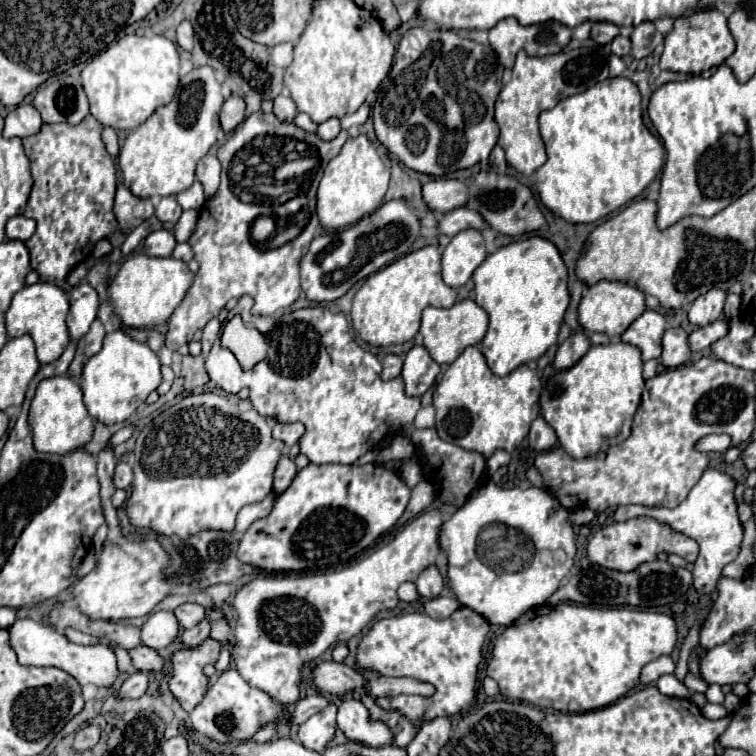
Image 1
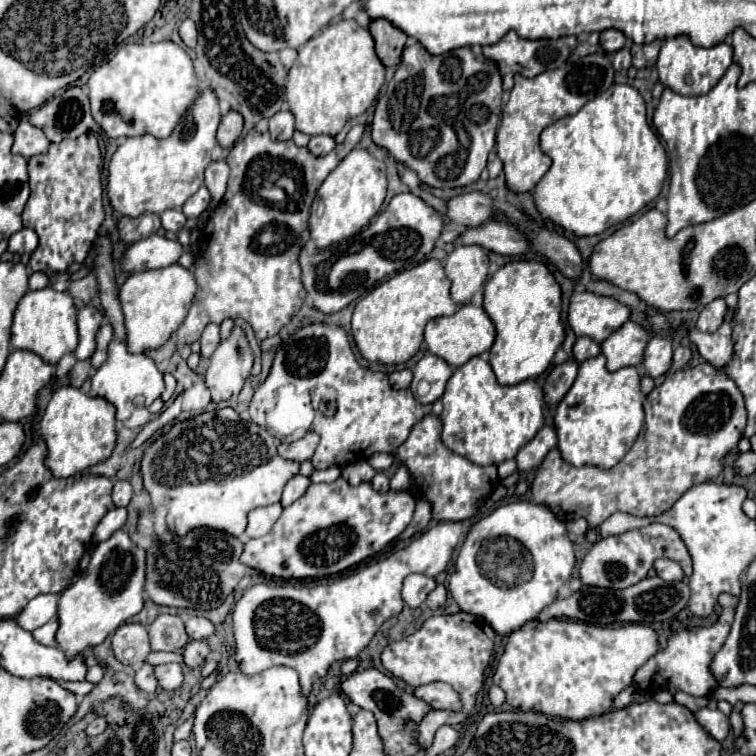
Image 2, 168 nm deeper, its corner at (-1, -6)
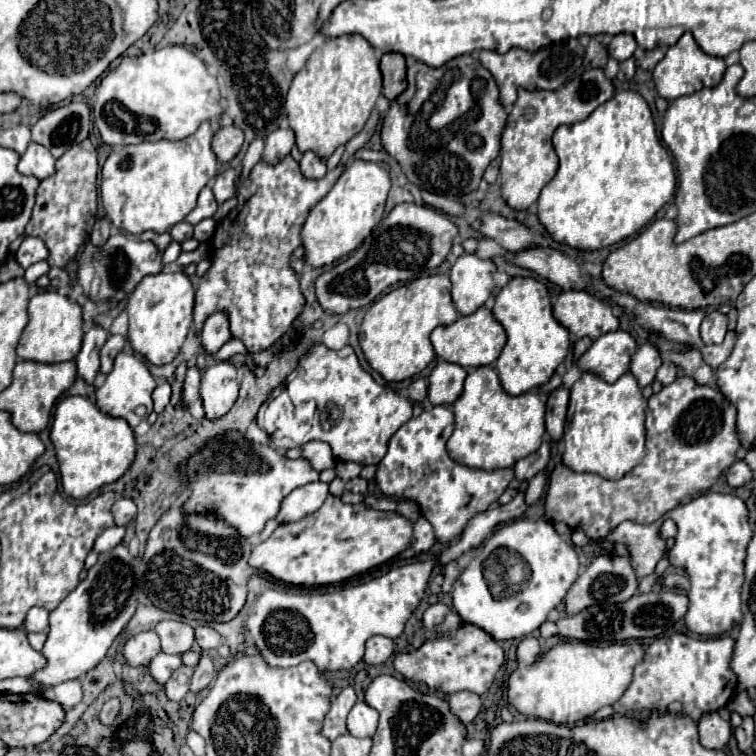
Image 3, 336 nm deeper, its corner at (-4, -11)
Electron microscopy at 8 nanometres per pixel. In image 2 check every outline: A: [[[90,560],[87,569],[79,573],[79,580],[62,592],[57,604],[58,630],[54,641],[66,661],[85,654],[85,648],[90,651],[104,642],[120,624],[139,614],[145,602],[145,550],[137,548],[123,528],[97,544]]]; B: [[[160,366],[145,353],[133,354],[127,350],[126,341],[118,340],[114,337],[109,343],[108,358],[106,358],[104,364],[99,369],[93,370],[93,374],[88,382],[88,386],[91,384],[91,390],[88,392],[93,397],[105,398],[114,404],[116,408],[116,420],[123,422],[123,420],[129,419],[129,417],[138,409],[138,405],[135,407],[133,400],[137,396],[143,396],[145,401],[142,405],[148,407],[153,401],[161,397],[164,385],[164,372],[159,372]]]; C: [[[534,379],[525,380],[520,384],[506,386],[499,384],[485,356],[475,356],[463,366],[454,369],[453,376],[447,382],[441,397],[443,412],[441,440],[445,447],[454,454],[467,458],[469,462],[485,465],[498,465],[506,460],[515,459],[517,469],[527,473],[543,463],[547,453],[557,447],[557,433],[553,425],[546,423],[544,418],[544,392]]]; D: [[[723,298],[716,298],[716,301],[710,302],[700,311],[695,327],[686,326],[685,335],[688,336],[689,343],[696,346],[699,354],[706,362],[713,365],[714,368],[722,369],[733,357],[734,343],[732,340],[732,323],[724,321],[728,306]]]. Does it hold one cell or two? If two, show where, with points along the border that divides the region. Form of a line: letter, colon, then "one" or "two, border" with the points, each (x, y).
A: one
B: one
C: two, border (546, 423), (529, 441), (513, 458)
D: two, border (723, 320), (714, 331), (701, 331), (696, 326)

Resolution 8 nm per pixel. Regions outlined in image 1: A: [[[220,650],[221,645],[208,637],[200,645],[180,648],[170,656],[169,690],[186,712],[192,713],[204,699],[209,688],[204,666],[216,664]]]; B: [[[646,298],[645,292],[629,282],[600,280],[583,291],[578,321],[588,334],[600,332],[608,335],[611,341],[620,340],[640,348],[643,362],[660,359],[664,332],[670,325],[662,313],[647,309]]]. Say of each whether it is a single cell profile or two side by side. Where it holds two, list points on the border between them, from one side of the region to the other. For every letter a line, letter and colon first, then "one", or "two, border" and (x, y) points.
A: one
B: two, border (646, 308), (627, 328), (620, 339)

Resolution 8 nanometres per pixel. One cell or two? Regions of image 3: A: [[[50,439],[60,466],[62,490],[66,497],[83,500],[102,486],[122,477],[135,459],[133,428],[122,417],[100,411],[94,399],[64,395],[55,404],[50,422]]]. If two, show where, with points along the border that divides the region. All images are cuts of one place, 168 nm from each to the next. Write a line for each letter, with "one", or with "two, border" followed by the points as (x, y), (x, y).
A: one

